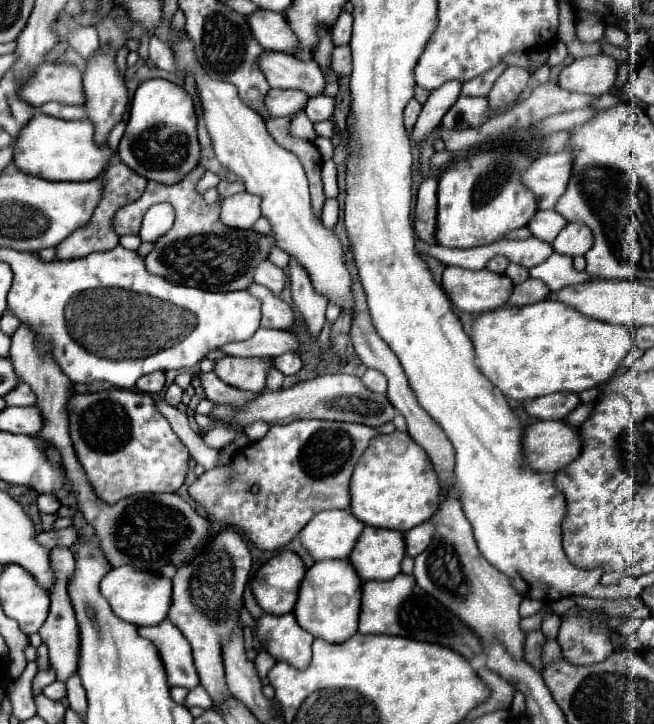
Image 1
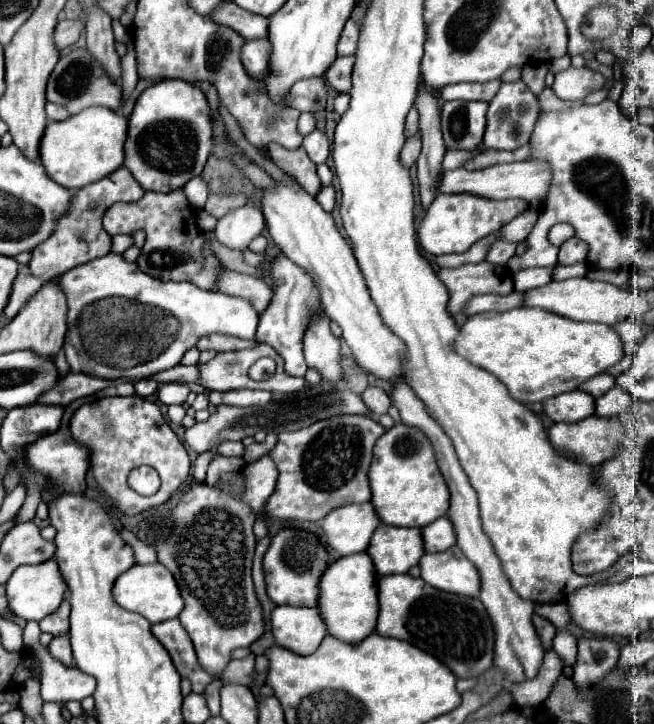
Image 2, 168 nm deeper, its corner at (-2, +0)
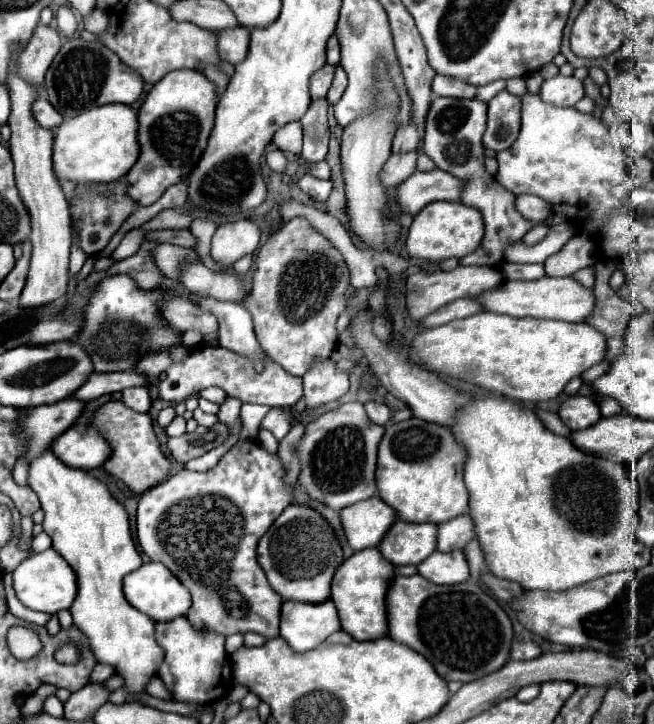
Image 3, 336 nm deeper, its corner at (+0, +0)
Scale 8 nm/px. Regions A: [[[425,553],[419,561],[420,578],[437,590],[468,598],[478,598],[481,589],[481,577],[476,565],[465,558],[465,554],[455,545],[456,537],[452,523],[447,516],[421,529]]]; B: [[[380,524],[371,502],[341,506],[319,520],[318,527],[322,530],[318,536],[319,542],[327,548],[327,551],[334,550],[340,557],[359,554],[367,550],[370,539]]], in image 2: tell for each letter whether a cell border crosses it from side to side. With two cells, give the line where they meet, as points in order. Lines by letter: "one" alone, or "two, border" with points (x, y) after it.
A: two, border (454, 545), (438, 552), (425, 553)
B: one

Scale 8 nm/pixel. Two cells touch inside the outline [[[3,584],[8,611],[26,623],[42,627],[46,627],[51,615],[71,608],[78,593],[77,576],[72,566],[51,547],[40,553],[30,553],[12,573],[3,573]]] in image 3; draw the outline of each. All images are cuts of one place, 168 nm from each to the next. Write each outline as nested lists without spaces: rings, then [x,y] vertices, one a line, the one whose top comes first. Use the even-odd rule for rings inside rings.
[[[51,547],[40,553],[30,553],[28,558],[13,570],[12,575],[13,588],[19,601],[37,612],[57,615],[60,610],[72,607],[78,593],[77,576],[72,566]]]
[[[3,573],[3,584],[5,586],[8,611],[14,614],[14,617],[18,617],[22,621],[26,621],[26,623],[46,627],[48,620],[51,618],[51,614],[31,610],[31,608],[27,608],[19,601],[16,591],[13,588],[12,573]]]

